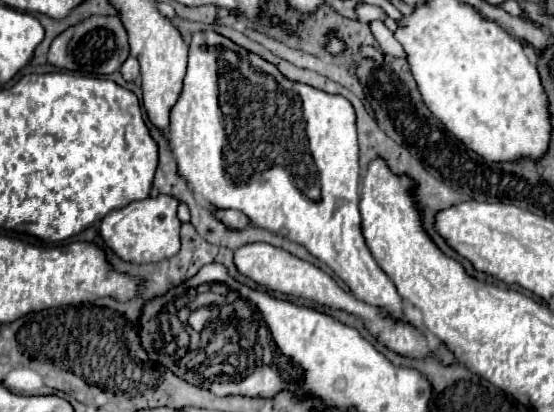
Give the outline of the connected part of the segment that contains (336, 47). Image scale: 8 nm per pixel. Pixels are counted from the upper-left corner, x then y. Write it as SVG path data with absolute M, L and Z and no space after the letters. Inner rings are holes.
M336 31L328 33L328 41L326 41L326 51L332 55L340 55L346 53L346 43L336 35Z

